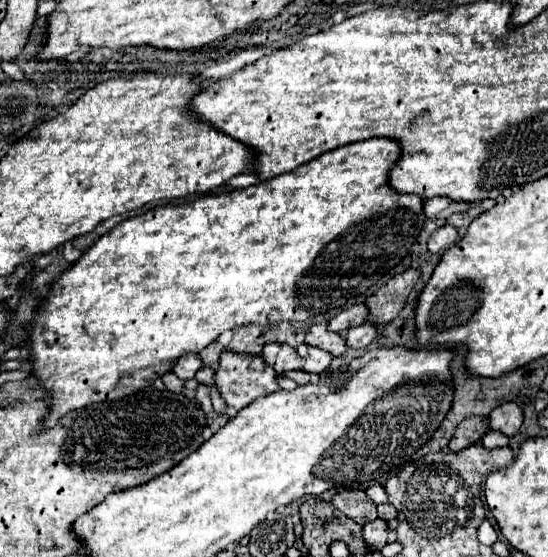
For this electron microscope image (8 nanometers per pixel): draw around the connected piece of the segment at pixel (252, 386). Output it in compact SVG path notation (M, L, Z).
M223 350L221 358L219 358L219 368L215 372L215 388L225 398L229 408L241 410L241 408L249 406L253 400L279 390L279 386L275 382L275 376L277 374L261 360L261 356L241 354L241 352L233 352L233 350Z

